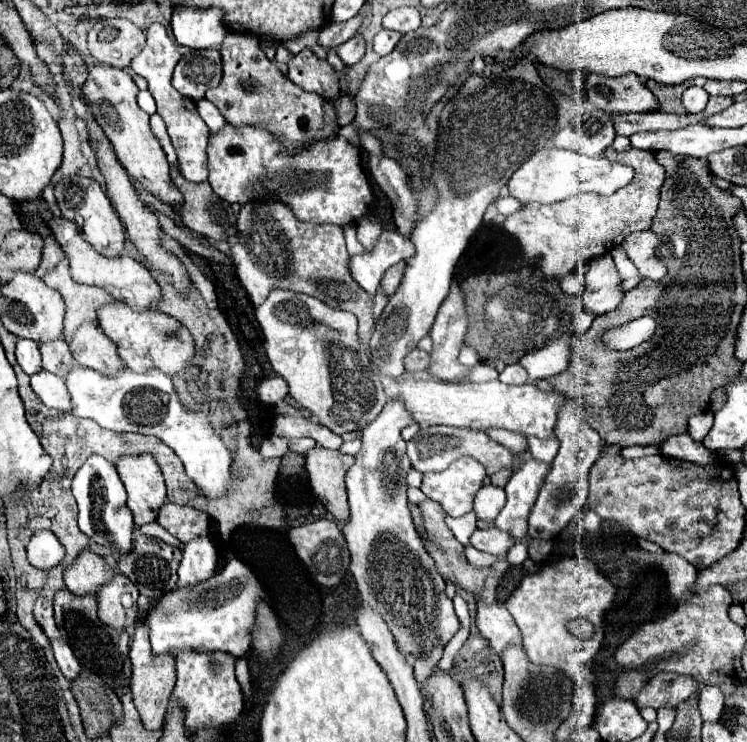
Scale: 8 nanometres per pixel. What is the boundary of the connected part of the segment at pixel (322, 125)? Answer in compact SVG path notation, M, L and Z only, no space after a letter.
M230 33L222 47L224 77L218 87L208 89L206 99L212 101L232 127L252 125L270 131L290 155L308 147L312 141L328 141L338 135L338 115L332 99L308 93L292 83L280 69L268 61L254 35Z

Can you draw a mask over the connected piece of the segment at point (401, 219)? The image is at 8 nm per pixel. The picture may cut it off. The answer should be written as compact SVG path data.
M362 133L360 141L362 149L366 149L370 155L368 165L376 185L384 191L384 195L392 203L394 223L398 227L398 233L408 237L412 225L416 223L416 199L412 197L412 191L406 183L406 173L400 169L400 165L394 159L384 157L380 141L374 139L370 133Z

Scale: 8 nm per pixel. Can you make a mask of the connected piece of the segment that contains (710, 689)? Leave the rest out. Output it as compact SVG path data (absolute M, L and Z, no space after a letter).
M705 686L699 694L698 709L703 722L718 721L724 709L724 695L717 686Z

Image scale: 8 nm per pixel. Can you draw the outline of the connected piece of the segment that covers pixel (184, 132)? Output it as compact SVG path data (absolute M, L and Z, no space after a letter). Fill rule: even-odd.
M152 23L146 29L146 47L140 51L140 55L136 59L132 59L130 67L148 81L148 91L152 93L156 107L158 107L158 115L164 119L168 135L172 139L172 145L176 149L178 155L178 163L180 163L180 171L188 181L194 183L202 183L208 177L208 167L206 167L206 147L208 147L208 127L202 121L202 117L196 111L196 103L192 99L186 99L184 95L180 95L172 85L172 73L176 63L180 61L180 53L176 49L176 43L168 37L166 27L162 23Z

